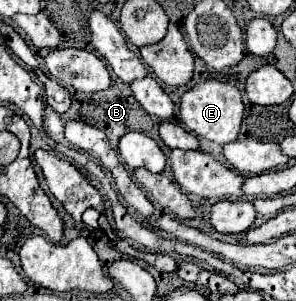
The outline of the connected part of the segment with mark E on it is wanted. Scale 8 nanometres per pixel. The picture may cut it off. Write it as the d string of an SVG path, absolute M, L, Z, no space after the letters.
M207 79L197 83L181 97L181 121L183 125L197 137L205 137L217 145L227 145L237 139L241 121L243 121L245 105L241 101L241 93L235 85L221 83L217 79Z

